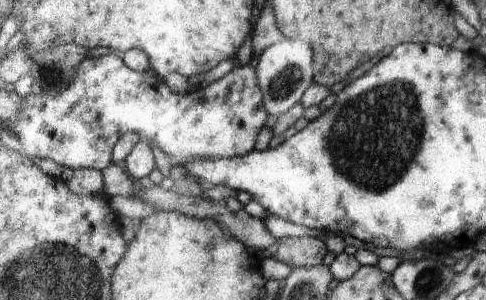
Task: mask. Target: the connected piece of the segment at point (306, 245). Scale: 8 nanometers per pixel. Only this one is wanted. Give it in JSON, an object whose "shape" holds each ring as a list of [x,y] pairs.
{"shape":[[[282,237],[276,240],[278,247],[273,258],[292,268],[321,265],[328,251],[327,244],[316,237]]]}

